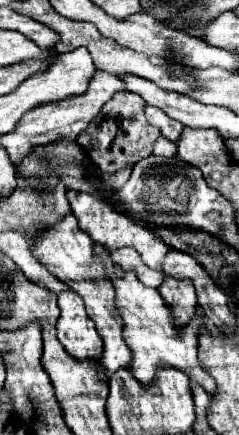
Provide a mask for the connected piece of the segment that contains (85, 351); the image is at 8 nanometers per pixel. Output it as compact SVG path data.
M66 290L58 294L58 340L66 348L66 352L74 358L102 358L104 342L98 336L96 324L90 320L90 316L84 310L82 298Z

